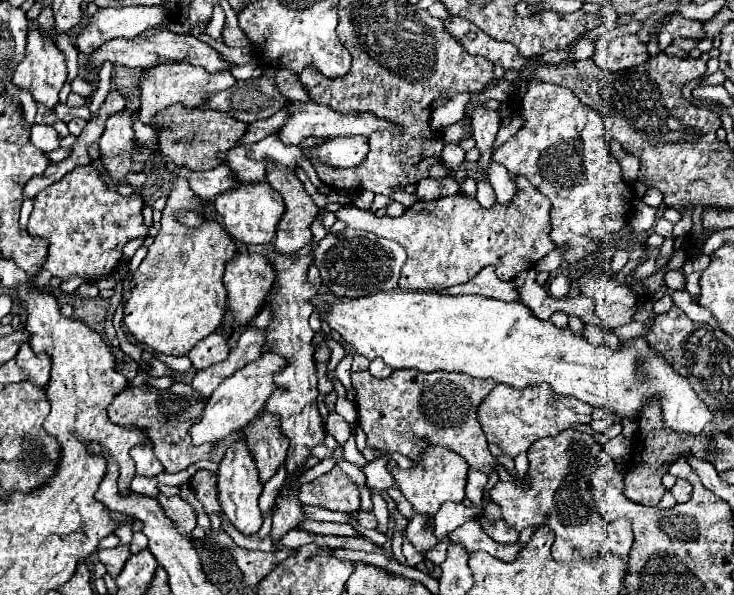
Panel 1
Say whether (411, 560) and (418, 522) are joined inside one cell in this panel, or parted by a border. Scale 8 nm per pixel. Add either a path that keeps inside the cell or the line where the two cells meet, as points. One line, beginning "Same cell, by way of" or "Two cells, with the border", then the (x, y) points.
Two cells, with the border (405, 539), (409, 540), (413, 544), (414, 548), (416, 548), (416, 550), (418, 550), (418, 552), (420, 553)

